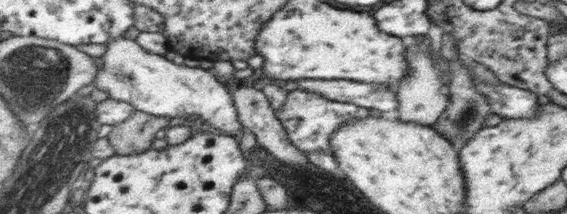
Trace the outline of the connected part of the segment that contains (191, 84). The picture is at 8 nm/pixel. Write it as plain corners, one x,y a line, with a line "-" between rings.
116,38
106,44
106,51
101,56
103,64
99,66
94,80
94,86
99,90
108,92
109,98
113,100
122,100
129,102
137,111
152,114
158,117
173,117
185,115
199,116
199,122
205,122
209,126
214,126
219,132
229,134
235,137
241,137
247,128
240,122
240,115
236,107
236,102
232,94
224,84
219,82
213,76
210,69
193,68
185,63
182,65
174,64
171,60
167,60
164,55
155,54
145,50
138,42
129,38

